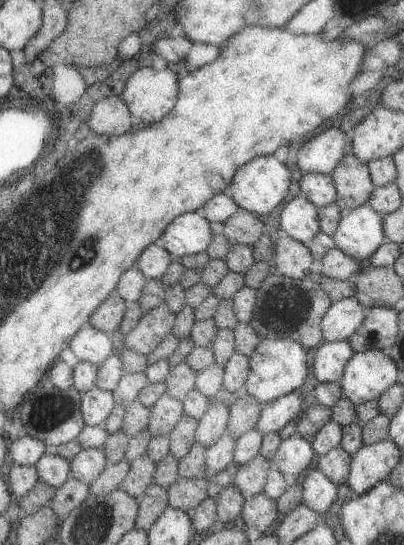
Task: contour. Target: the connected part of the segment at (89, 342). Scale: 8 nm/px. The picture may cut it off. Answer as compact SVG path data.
M86 322L70 338L67 347L78 363L91 363L97 366L105 357L112 354L111 337L112 332L98 331Z

